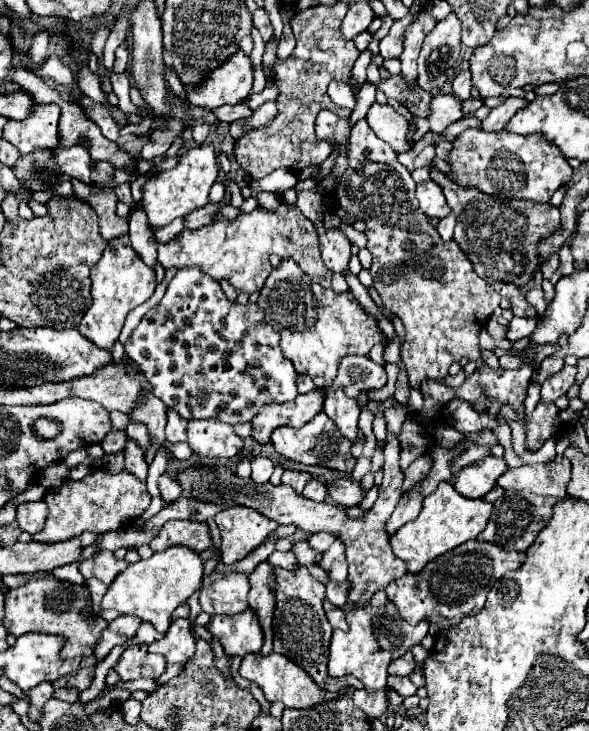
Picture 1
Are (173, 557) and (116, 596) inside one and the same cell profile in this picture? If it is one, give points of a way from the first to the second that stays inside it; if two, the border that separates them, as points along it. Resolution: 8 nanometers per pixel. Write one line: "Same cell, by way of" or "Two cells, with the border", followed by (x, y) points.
Same cell, by way of (150, 575)

